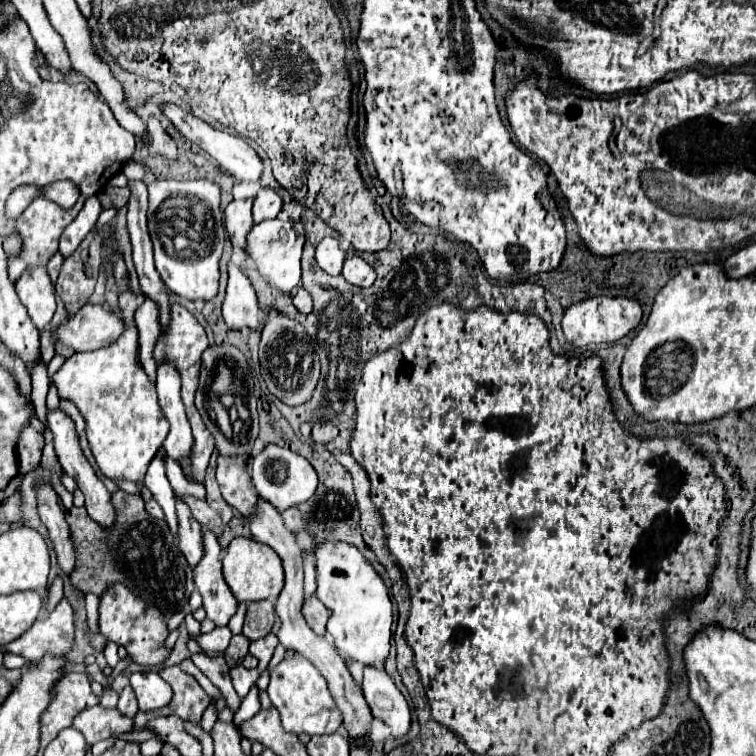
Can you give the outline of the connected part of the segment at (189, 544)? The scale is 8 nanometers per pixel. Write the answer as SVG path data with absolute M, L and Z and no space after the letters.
M177 500L177 516L179 516L179 548L183 550L191 568L199 564L203 558L203 528L197 520L193 520L187 504Z

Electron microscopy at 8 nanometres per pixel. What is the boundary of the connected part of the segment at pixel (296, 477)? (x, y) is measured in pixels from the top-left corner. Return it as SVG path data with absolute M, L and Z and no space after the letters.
M275 444L265 446L265 450L261 454L257 454L251 460L251 478L253 478L253 486L259 494L259 498L267 500L269 504L273 504L277 508L277 512L283 512L291 506L299 506L303 502L307 502L317 488L317 474L313 470L313 466L299 454L279 448Z

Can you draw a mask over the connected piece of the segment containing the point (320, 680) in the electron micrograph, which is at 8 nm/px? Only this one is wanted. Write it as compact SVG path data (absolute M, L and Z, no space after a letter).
M293 654L285 656L273 670L271 670L271 680L267 686L267 694L271 698L271 704L279 710L283 728L293 734L309 734L309 736L321 736L321 734L333 734L339 730L343 718L341 712L327 688L325 678L321 672L303 656L303 654Z

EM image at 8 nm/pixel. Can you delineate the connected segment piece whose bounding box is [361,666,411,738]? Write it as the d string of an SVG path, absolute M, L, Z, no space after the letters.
M365 666L363 694L375 718L381 718L391 726L393 736L401 738L409 732L411 712L403 694L397 690L393 678L375 666Z

